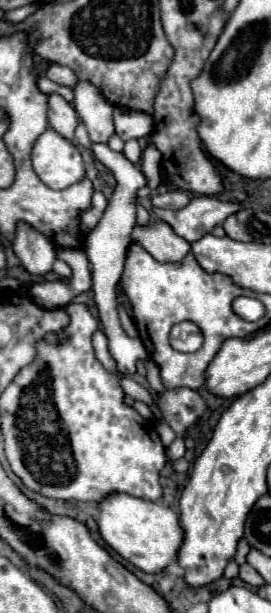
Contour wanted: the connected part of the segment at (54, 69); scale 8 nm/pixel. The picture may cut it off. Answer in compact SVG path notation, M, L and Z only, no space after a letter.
M56 63L46 69L46 77L52 79L54 83L58 83L58 85L64 85L64 87L70 87L70 89L74 89L74 83L78 83L78 77L74 75L72 69L56 65Z

